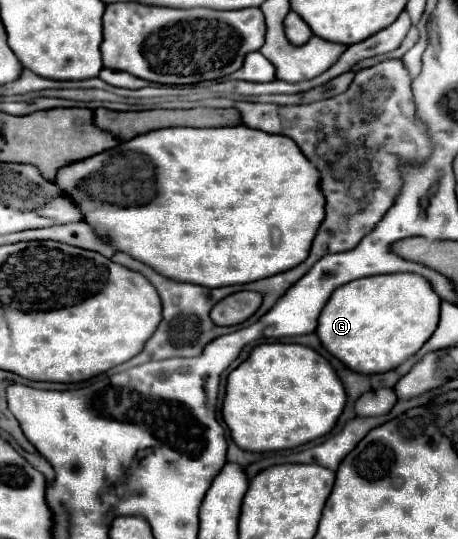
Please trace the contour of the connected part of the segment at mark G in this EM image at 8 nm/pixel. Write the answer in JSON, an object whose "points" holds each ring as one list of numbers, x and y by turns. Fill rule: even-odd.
{"points":[[383,274,359,278,339,286,339,290,331,294,327,306,319,316,317,336,323,348,349,370,365,376,383,374,401,366,431,338,439,322,439,304,441,298,431,290,431,284,419,274]]}

